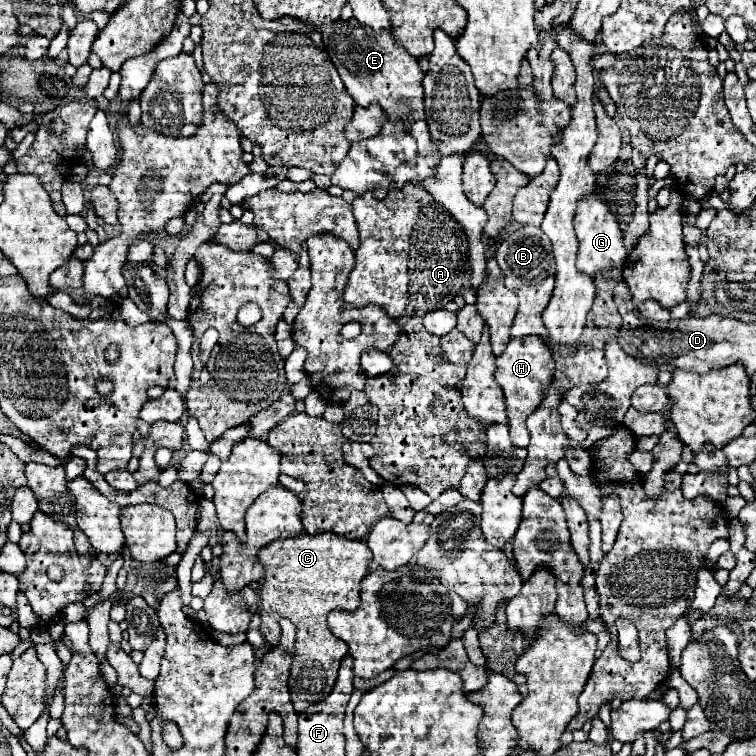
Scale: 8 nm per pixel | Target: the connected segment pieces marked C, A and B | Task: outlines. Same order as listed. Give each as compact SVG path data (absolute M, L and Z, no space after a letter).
M300 533L298 537L292 539L278 539L276 543L270 543L270 547L264 547L260 551L258 561L262 563L266 577L260 587L260 617L262 617L262 635L270 645L280 643L280 619L288 617L296 625L296 655L290 671L290 697L296 713L304 713L310 705L324 701L336 683L338 677L338 667L340 661L348 655L348 647L344 641L336 639L326 625L326 617L334 611L356 611L360 605L360 581L368 573L372 553L368 551L368 545L364 541L350 541L340 535L314 535L310 537L308 533Z
M408 185L404 191L390 187L386 199L378 201L372 193L356 197L352 203L352 211L360 231L360 247L354 253L356 263L348 279L348 287L344 291L344 301L352 307L378 305L386 311L388 317L424 317L430 311L444 309L448 301L452 301L468 281L468 239L464 235L462 225L452 219L452 215L432 199L428 191L422 187Z
M526 225L518 231L514 231L512 235L508 235L498 251L496 251L496 261L504 273L504 285L514 291L520 299L520 307L518 307L518 315L514 319L514 325L512 325L512 337L518 339L518 337L526 337L526 335L536 335L540 339L544 339L544 343L548 343L548 333L544 329L544 323L542 323L542 311L546 309L550 297L552 297L552 275L554 275L554 269L552 265L546 261L548 259L548 239L544 237L542 229L540 227L534 227L534 225Z

